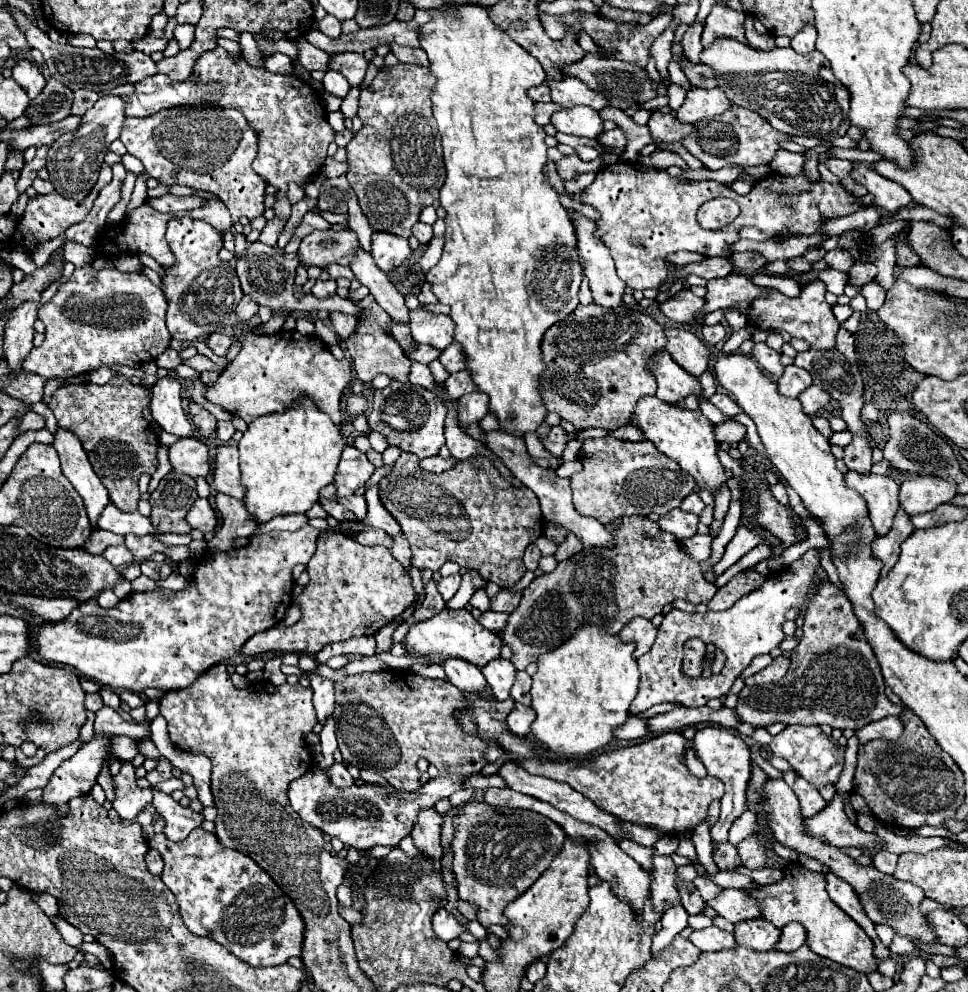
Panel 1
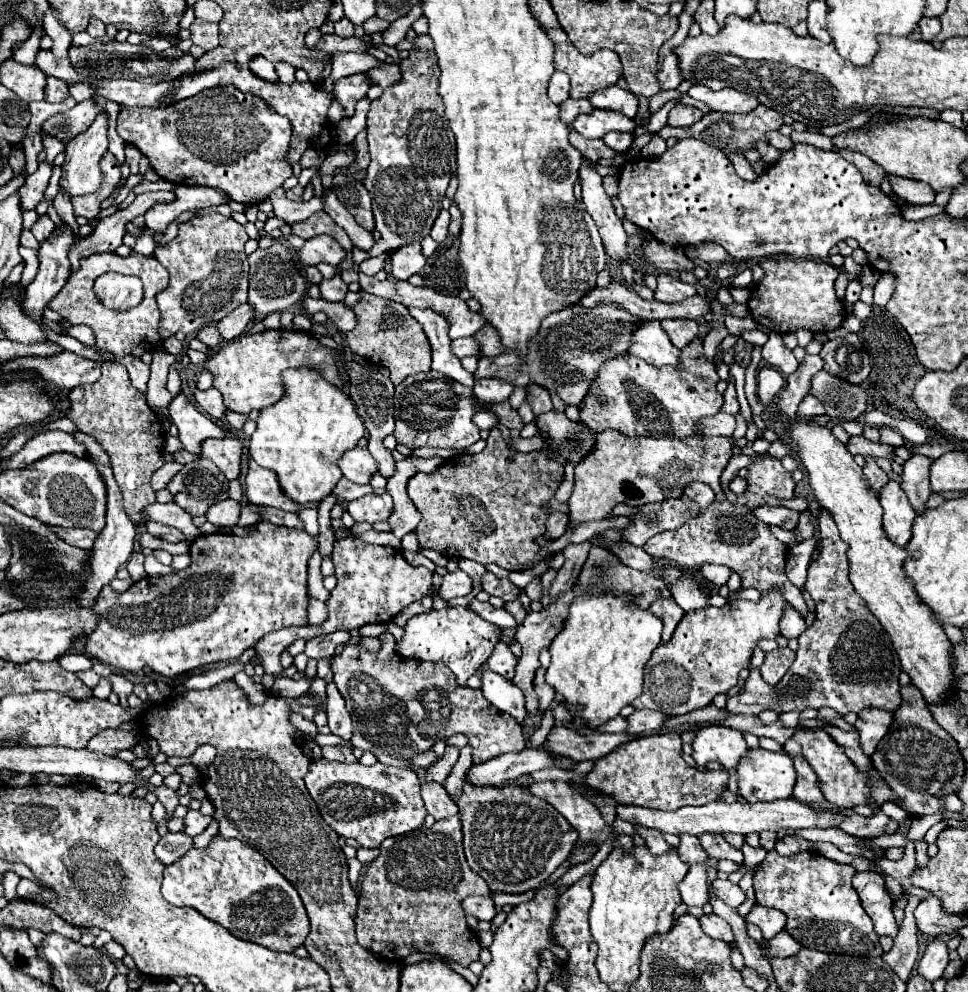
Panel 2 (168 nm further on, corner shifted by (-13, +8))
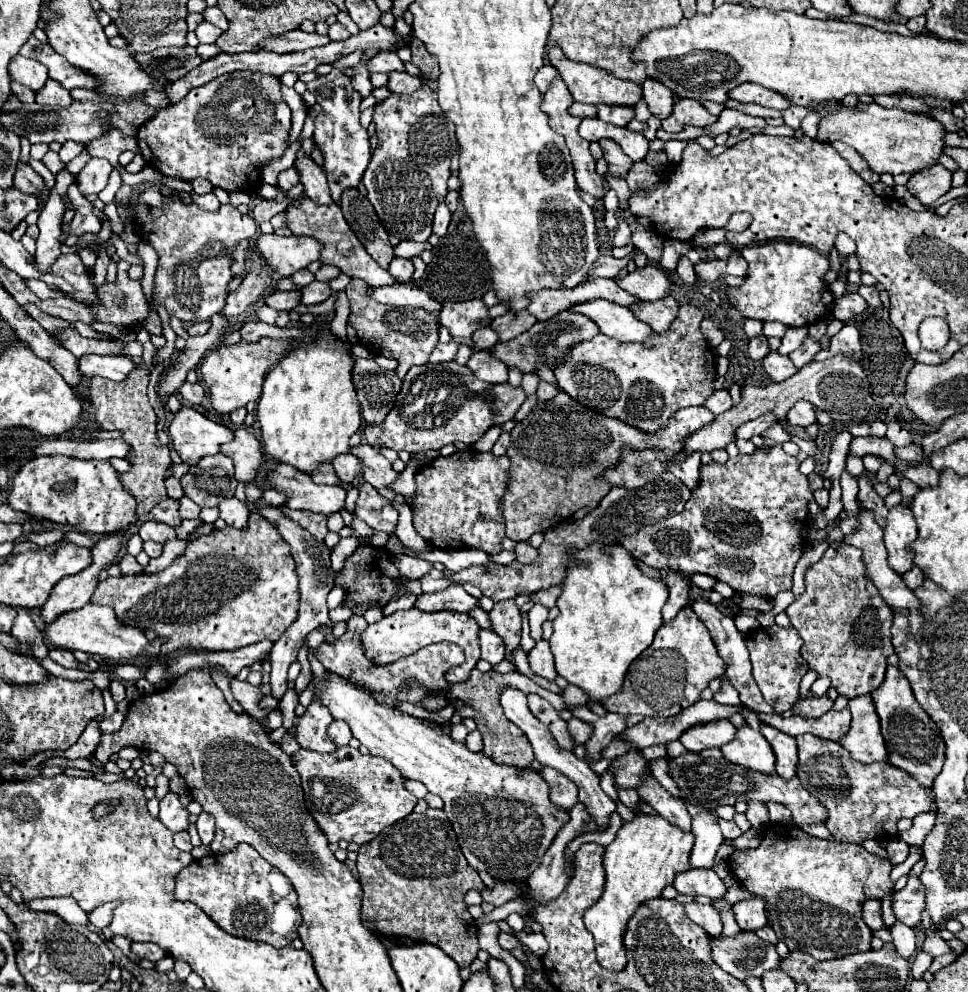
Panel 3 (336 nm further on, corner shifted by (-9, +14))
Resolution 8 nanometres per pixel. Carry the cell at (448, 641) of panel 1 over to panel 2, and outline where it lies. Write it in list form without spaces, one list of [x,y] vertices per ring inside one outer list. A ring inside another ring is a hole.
[[[449,607],[441,611],[431,609],[427,613],[411,617],[403,629],[403,641],[395,645],[397,653],[419,661],[443,661],[455,673],[459,685],[465,685],[467,679],[477,673],[477,669],[493,653],[497,641],[501,641],[501,627],[487,623],[485,619],[481,619],[481,615],[469,611],[469,607]]]

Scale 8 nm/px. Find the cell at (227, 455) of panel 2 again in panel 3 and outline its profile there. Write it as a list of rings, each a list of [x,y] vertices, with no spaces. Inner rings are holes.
[[[237,429],[235,439],[231,443],[221,445],[221,453],[229,455],[235,463],[235,479],[237,481],[253,481],[259,469],[265,465],[265,455],[261,443],[247,429]]]

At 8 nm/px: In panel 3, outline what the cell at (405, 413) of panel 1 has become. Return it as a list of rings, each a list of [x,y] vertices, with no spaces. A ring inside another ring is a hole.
[[[457,361],[441,365],[427,363],[409,369],[393,411],[389,411],[381,425],[367,425],[363,437],[365,443],[375,449],[387,447],[397,453],[441,449],[453,443],[471,445],[479,441],[489,427],[511,421],[525,399],[527,395],[521,387],[513,387],[507,381],[501,385],[479,381],[467,365],[459,365]]]

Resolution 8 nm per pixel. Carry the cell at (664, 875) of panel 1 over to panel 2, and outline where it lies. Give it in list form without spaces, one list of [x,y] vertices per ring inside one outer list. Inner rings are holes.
[[[637,825],[637,831],[639,831],[639,835],[645,839],[645,843],[647,843],[647,849],[651,851],[651,855],[665,855],[665,853],[669,853],[673,847],[663,839],[663,835],[659,833],[659,831],[653,831],[653,829],[645,829],[645,827],[639,827]]]

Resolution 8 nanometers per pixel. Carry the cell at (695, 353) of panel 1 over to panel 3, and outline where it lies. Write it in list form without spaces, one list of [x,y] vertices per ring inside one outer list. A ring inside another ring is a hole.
[[[663,297],[661,301],[653,301],[653,303],[641,301],[641,305],[635,305],[631,311],[637,319],[645,321],[653,331],[663,333],[669,329],[669,325],[677,317],[677,307],[679,305],[673,297]]]

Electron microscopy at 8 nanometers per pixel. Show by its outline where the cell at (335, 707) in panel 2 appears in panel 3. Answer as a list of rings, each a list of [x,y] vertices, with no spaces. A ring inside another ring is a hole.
[[[333,721],[331,723],[331,727],[329,727],[329,739],[337,745],[337,747],[343,747],[343,745],[347,745],[349,741],[351,741],[351,729],[349,729],[349,725],[345,725],[343,721]]]

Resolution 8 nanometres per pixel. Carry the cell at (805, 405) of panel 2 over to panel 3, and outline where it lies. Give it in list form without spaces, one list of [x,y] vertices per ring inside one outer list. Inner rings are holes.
[[[797,401],[793,405],[793,409],[789,409],[787,417],[785,417],[785,423],[787,425],[793,425],[793,427],[809,427],[811,423],[815,423],[815,407],[809,403],[809,401]]]

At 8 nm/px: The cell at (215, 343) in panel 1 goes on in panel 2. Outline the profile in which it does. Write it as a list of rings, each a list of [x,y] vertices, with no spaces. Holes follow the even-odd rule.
[[[215,325],[203,327],[201,331],[197,331],[197,337],[199,337],[203,343],[207,343],[211,349],[219,349],[221,345],[227,343],[227,341],[221,337],[221,333],[219,333],[219,329],[217,329]]]

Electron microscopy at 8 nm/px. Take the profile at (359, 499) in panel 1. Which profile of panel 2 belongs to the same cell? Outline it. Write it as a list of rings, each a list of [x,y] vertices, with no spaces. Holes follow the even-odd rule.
[[[341,479],[333,493],[337,495],[337,501],[353,501],[353,499],[359,499],[363,495],[371,495],[375,493],[371,485],[357,485],[357,483],[351,483],[349,479]]]

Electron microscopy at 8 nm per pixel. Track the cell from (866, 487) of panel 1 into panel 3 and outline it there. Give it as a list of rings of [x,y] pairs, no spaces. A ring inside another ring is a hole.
[[[897,505],[887,515],[887,527],[883,529],[883,541],[889,551],[889,565],[895,573],[907,573],[913,567],[913,551],[909,545],[917,539],[915,517],[909,507]]]

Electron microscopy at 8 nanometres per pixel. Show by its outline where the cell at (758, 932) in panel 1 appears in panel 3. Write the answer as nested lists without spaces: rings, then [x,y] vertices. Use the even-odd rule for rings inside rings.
[[[759,897],[755,899],[743,899],[733,905],[737,923],[745,931],[757,931],[767,925],[767,915],[765,915],[765,905]]]

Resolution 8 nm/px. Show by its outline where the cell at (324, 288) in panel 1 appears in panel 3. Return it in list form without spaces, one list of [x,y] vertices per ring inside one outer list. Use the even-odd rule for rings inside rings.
[[[313,281],[311,285],[307,285],[307,287],[301,289],[301,299],[299,299],[299,303],[305,305],[305,307],[309,307],[309,305],[319,305],[319,303],[323,303],[325,299],[329,299],[329,295],[331,295],[331,289],[329,289],[327,283]]]

